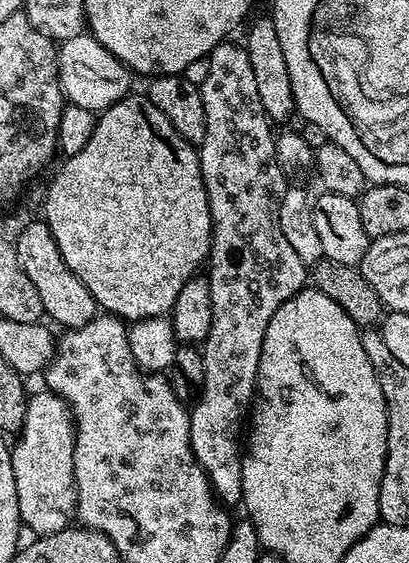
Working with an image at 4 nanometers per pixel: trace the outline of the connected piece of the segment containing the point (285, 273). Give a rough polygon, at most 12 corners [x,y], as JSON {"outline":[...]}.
{"outline":[[245,47],[210,51],[197,149],[212,330],[194,460],[242,499],[272,314],[308,284]]}

